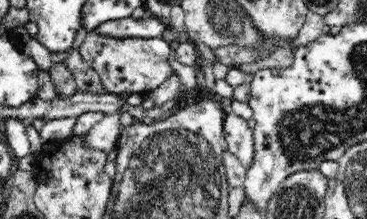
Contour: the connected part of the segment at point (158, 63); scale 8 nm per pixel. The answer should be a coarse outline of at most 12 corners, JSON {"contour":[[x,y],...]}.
{"contour":[[89,32],[78,48],[107,92],[148,94],[177,74],[169,42]]}

